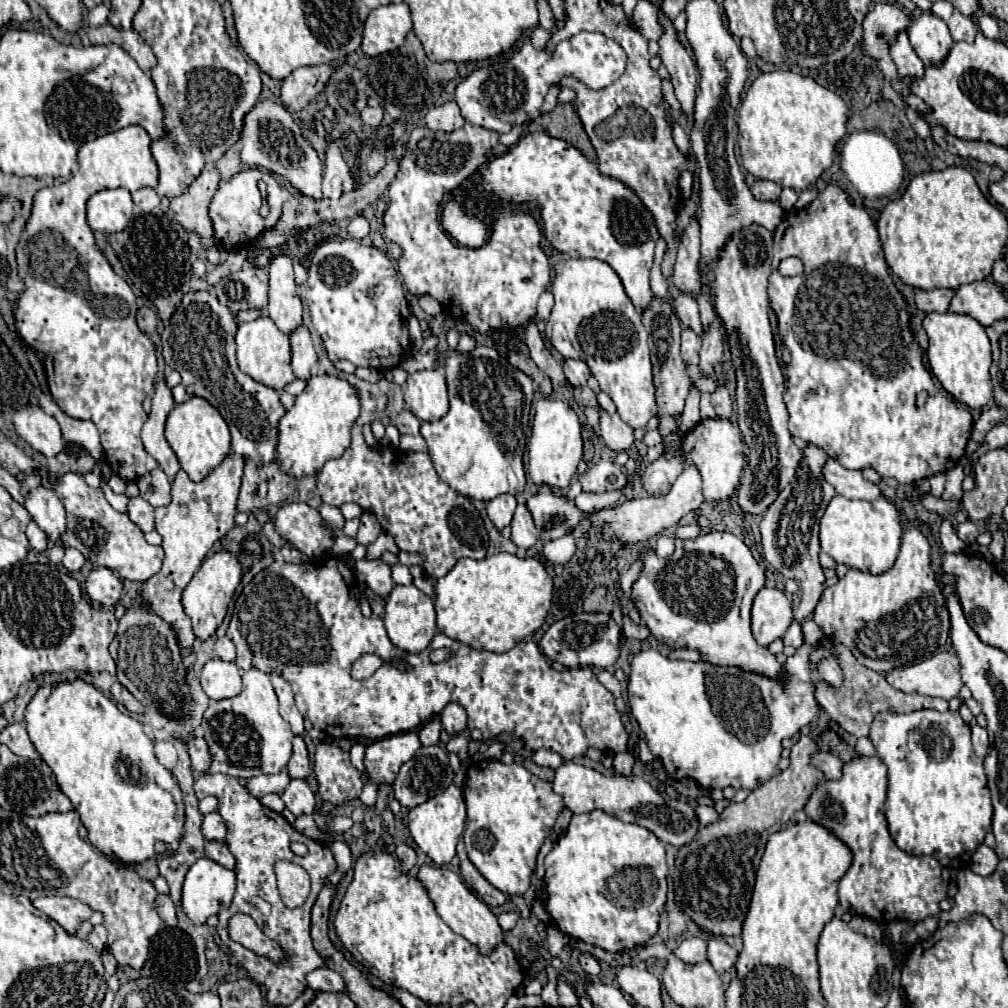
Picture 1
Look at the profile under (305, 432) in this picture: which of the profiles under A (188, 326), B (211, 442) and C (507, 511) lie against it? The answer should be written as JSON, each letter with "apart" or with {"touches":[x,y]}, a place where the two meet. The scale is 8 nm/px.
{"A":{"touches":[278,434]},"B":"apart","C":"apart"}

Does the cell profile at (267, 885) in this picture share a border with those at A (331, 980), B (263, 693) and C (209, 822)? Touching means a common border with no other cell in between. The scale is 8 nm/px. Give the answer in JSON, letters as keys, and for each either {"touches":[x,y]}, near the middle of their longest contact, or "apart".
{"A":{"touches":[311,971]},"B":{"touches":[226,775]},"C":{"touches":[224,823]}}

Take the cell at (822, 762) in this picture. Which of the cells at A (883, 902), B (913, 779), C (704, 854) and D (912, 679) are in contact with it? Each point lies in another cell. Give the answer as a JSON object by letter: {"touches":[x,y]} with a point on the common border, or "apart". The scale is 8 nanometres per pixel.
{"A":{"touches":[839,777]},"B":"apart","C":{"touches":[818,767]},"D":"apart"}

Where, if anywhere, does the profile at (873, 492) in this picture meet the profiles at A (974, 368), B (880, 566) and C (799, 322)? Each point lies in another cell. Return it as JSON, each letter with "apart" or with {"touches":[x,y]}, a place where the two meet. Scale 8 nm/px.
{"A":"apart","B":{"touches":[859,499]},"C":{"touches":[842,465]}}

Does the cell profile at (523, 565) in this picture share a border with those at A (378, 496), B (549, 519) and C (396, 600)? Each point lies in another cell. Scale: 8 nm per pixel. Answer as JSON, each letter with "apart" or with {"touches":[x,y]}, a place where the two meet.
{"A":{"touches":[456,563]},"B":"apart","C":{"touches":[435,615]}}

